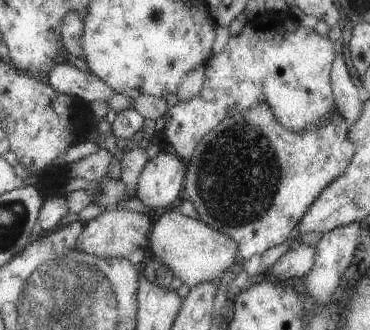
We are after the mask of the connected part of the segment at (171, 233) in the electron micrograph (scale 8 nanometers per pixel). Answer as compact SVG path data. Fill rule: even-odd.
M171 209L164 212L154 224L150 248L156 259L172 268L174 276L191 288L222 276L227 269L236 266L238 258L238 244L232 238L217 232L198 218L188 218Z

